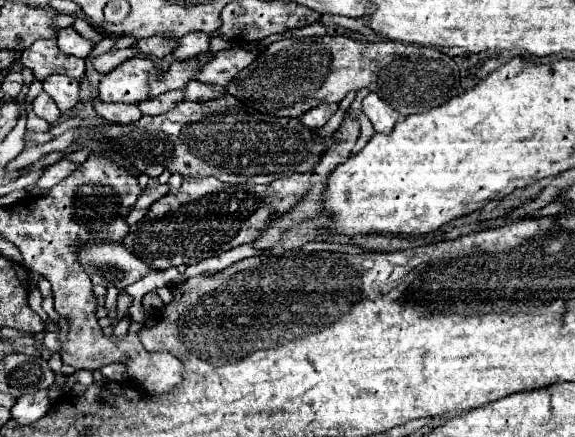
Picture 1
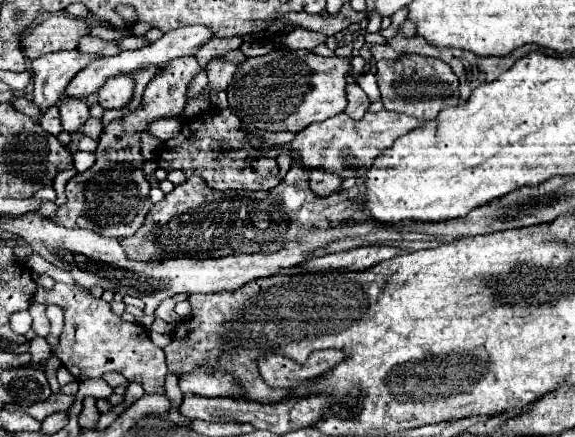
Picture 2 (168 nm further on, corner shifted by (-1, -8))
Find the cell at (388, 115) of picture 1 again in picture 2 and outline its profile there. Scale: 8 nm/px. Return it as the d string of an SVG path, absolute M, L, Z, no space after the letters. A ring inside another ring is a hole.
M381 109L379 113L367 111L359 121L351 119L347 113L339 113L323 123L311 123L303 131L299 131L291 141L289 149L297 153L293 165L299 165L303 169L325 169L343 179L347 177L361 179L365 177L377 155L381 155L387 147L391 147L395 139L417 127L423 127L423 121L399 113L389 113L385 109Z

